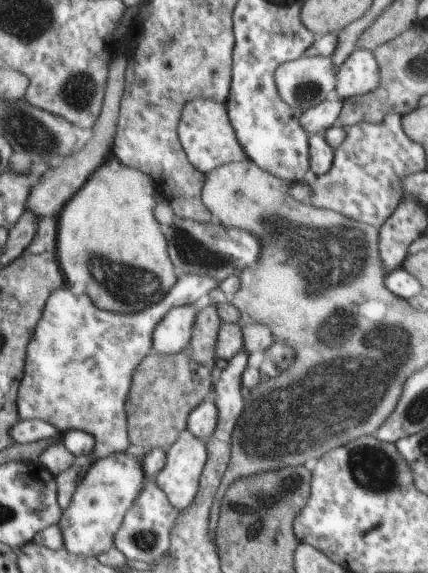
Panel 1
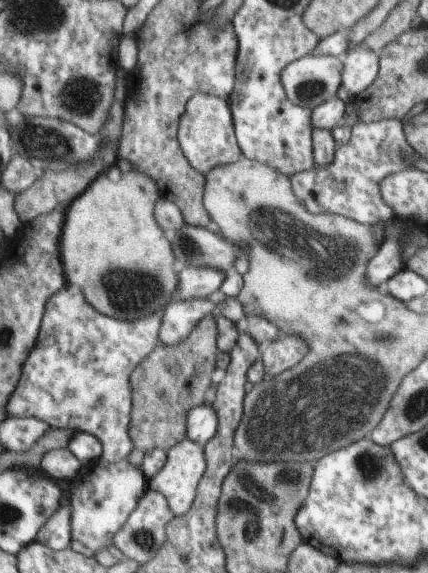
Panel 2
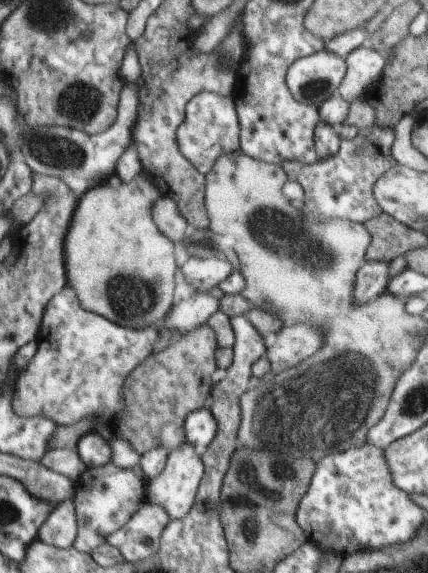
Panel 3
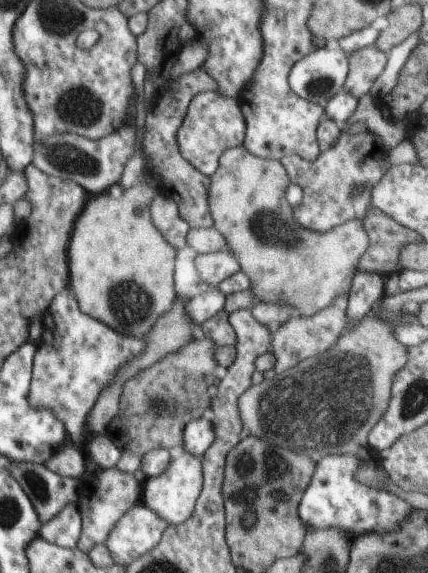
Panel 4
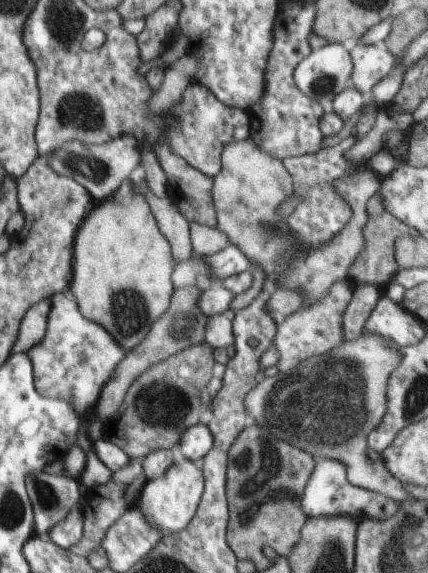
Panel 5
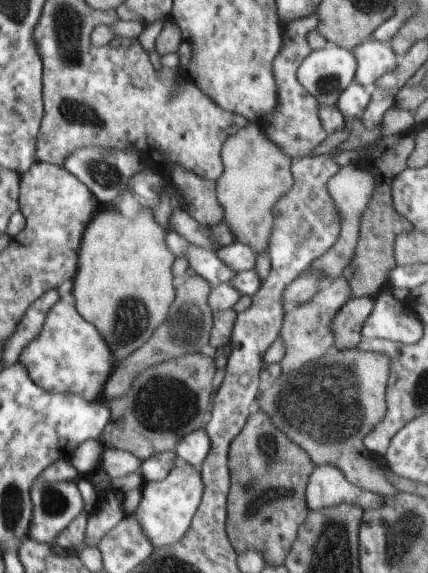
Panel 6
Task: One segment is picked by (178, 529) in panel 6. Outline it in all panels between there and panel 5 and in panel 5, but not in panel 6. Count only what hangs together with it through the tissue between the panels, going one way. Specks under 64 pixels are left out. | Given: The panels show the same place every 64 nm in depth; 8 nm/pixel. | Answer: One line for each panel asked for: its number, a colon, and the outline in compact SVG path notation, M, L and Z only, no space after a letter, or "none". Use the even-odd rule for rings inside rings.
5: M189 458L177 460L175 466L167 472L167 476L163 476L159 480L149 480L141 488L137 506L145 512L149 522L163 532L163 540L187 530L189 524L195 520L195 510L197 510L197 504L205 490L205 484L201 484L201 470L195 464L197 462L193 462Z

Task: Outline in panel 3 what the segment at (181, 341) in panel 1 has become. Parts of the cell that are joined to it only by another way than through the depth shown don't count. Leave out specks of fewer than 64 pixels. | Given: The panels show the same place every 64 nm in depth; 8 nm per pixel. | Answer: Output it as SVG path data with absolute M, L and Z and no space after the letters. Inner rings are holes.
M195 292L189 300L175 304L173 312L165 320L173 332L181 332L183 336L193 334L197 328L201 328L217 310L217 298L213 298L209 292Z

